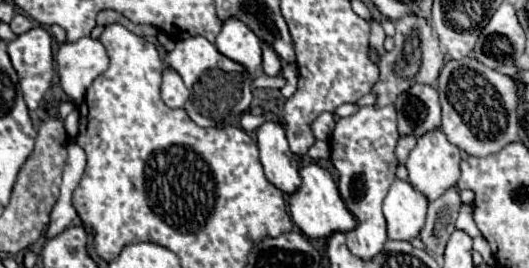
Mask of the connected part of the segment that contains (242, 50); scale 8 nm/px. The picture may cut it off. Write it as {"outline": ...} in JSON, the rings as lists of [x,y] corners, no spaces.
{"outline":[[[231,16],[223,22],[223,28],[217,36],[215,46],[227,58],[241,62],[249,70],[249,74],[255,78],[257,88],[283,88],[285,86],[283,76],[265,78],[265,74],[261,74],[261,44],[259,44],[259,38],[239,18]]]}

